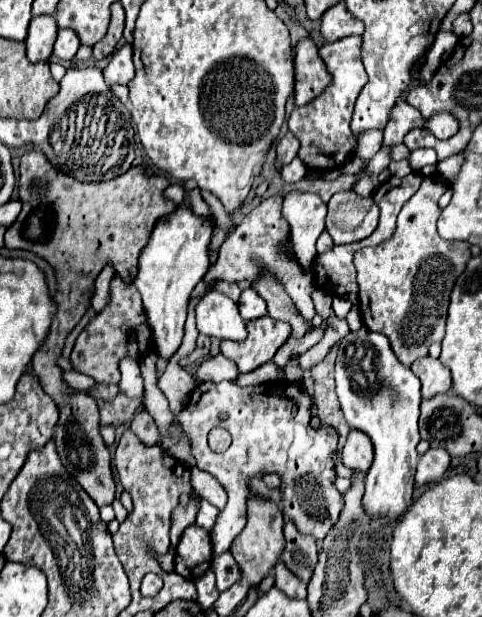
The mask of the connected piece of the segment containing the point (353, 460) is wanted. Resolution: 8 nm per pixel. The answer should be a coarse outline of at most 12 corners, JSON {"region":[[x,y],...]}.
{"region":[[352,429],[340,459],[366,473],[374,451],[368,435]]}

